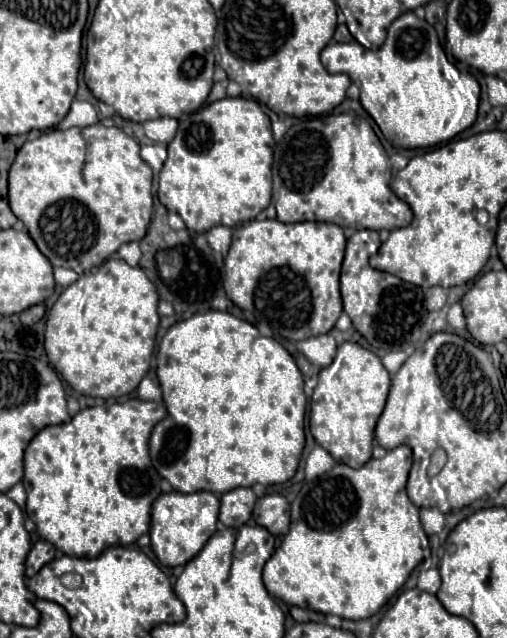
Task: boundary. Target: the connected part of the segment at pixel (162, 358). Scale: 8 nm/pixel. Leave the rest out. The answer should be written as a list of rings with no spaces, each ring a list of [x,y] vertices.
[[[206,311],[196,313],[190,319],[178,321],[168,329],[164,339],[160,341],[158,355],[156,355],[156,375],[160,381],[160,389],[167,415],[152,429],[150,435],[150,459],[156,471],[172,483],[172,487],[180,493],[194,493],[194,491],[212,491],[212,493],[224,493],[236,487],[252,487],[256,483],[260,485],[276,485],[285,483],[294,477],[298,469],[298,461],[304,449],[304,415],[308,406],[308,398],[304,393],[304,379],[300,369],[296,367],[292,355],[272,337],[264,337],[258,333],[258,329],[244,319],[238,319],[226,311]]]

